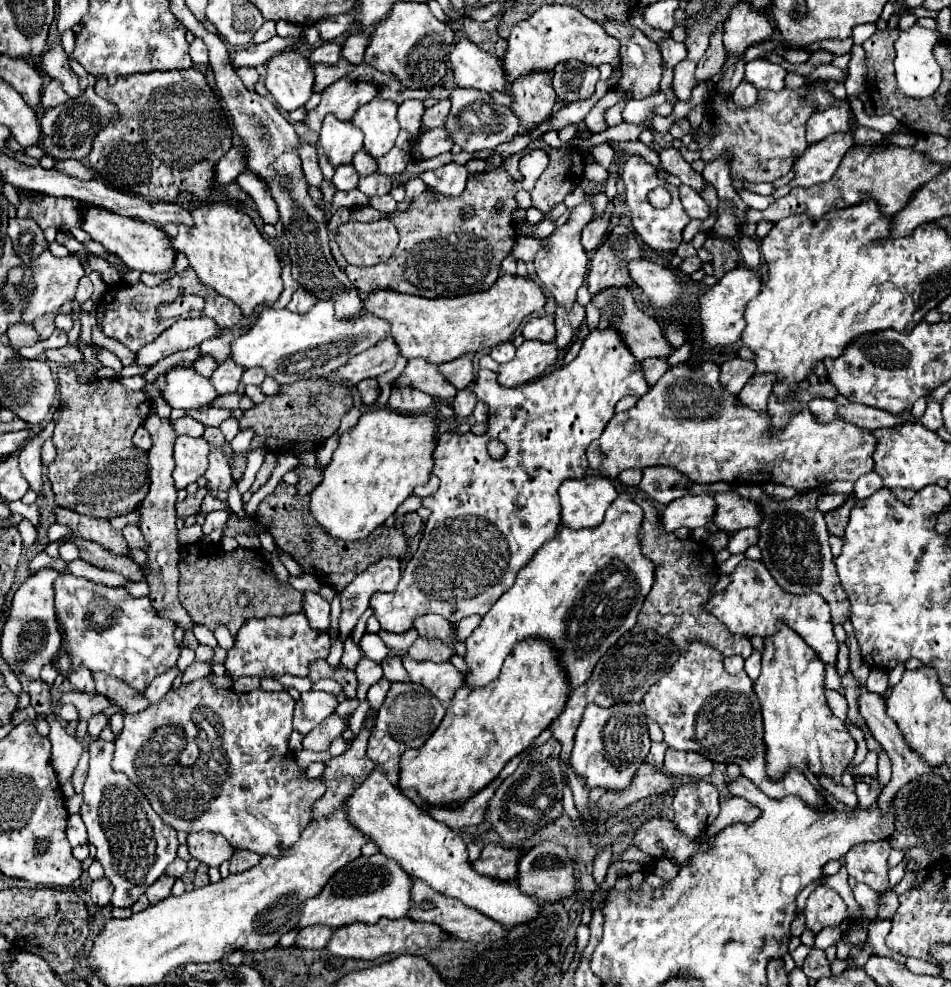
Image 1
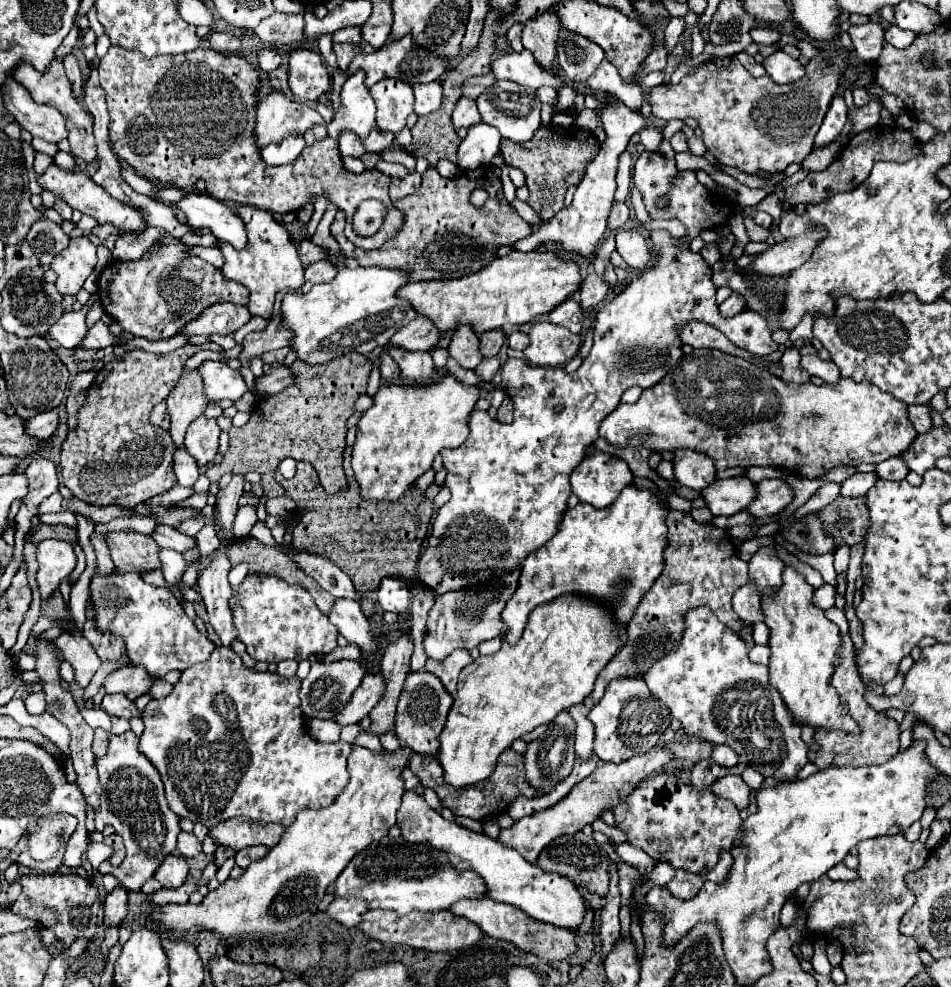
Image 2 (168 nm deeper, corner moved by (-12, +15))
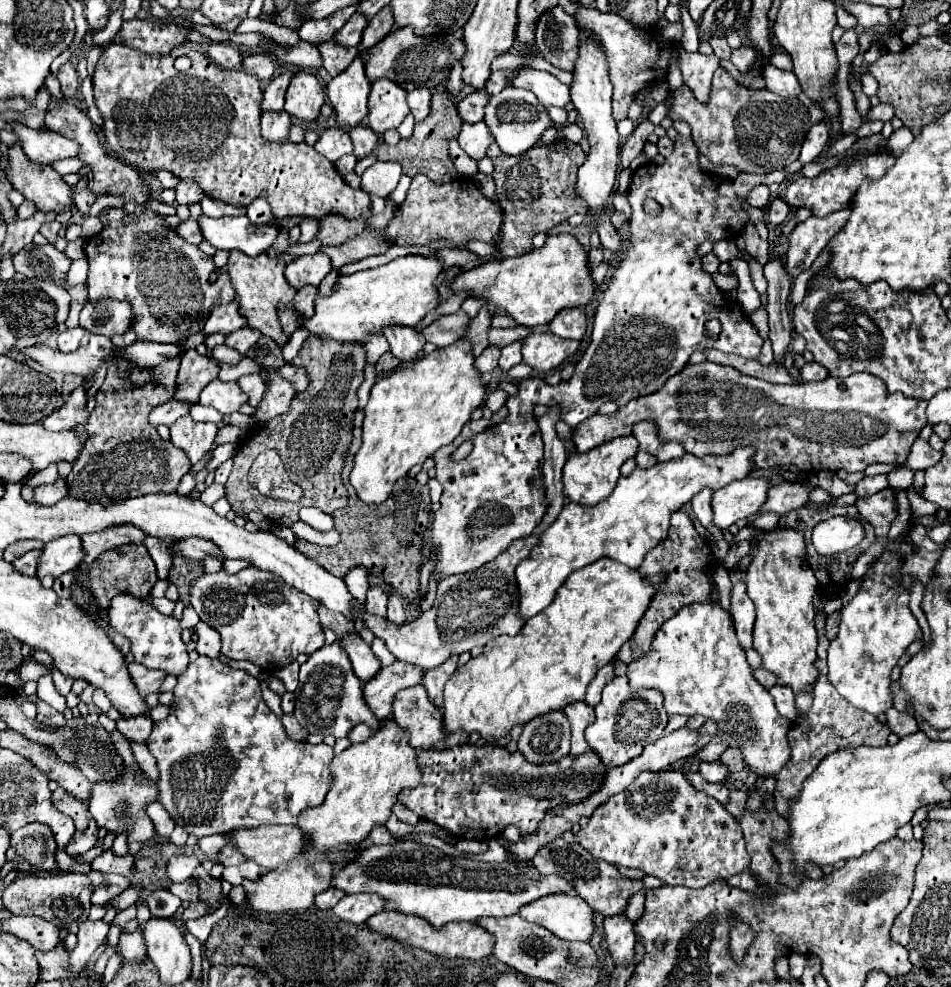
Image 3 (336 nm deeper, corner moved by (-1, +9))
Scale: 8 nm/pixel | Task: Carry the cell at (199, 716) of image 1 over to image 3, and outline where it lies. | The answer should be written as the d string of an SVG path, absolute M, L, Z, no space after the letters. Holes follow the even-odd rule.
M199 655L193 663L187 665L187 669L179 675L179 685L175 687L175 703L173 703L173 711L165 721L155 723L153 733L149 737L149 751L151 755L157 759L157 767L161 773L161 781L159 781L159 799L161 805L165 807L165 811L175 819L177 825L181 825L187 833L193 835L213 835L213 833L229 833L229 831L237 831L237 829L251 829L251 827L259 827L259 825L295 825L297 823L297 815L309 807L317 807L323 803L327 791L329 791L329 763L333 759L333 749L325 743L321 745L312 745L305 742L299 742L291 739L285 733L283 723L275 717L275 713L265 705L263 697L261 697L261 687L259 681L255 677L251 677L247 671L239 671L239 669L229 669L227 665L223 665L219 659L209 659Z

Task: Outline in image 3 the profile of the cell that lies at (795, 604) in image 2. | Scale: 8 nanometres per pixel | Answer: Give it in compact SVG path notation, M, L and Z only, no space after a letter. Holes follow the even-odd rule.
M775 527L771 531L763 531L755 537L757 549L751 553L751 565L747 569L745 585L747 593L753 599L757 607L757 621L753 631L753 649L761 653L763 657L763 669L777 675L779 685L789 685L795 693L813 691L813 683L817 679L815 663L815 647L817 647L817 631L815 631L815 607L813 607L813 595L817 591L817 579L813 575L807 563L807 549L805 539L797 529L781 529Z

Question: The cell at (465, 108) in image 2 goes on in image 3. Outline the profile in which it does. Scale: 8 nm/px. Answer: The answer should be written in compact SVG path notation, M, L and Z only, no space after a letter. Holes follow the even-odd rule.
M475 91L471 95L467 95L459 105L459 117L467 123L477 123L483 119L485 115L485 103L489 103L489 95L485 91Z

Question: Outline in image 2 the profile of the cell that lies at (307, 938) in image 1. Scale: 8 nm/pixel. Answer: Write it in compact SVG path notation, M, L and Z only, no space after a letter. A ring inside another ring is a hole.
M338 897L326 909L328 917L332 917L344 927L356 927L362 921L362 915L366 911L368 911L368 905L364 903L364 899L358 899L358 897L348 897L348 899Z

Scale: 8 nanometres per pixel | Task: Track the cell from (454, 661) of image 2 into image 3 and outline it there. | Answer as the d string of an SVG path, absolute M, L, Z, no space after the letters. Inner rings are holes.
M453 655L453 659L449 659L449 661L445 661L443 665L439 665L439 667L435 667L435 669L429 669L429 671L425 671L425 675L423 675L423 687L427 689L427 695L429 695L429 699L431 699L431 703L435 703L437 707L441 707L443 705L443 685L445 685L445 681L453 675L453 671L457 669L457 655Z

